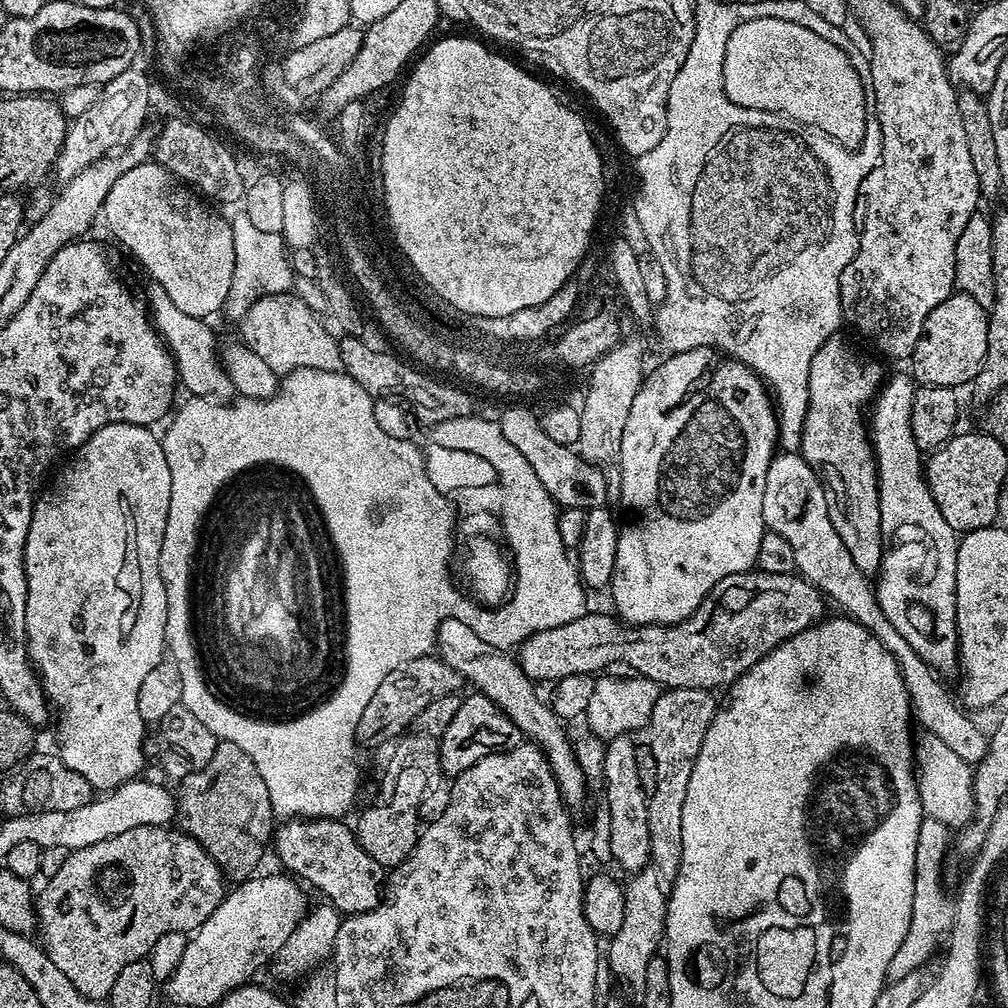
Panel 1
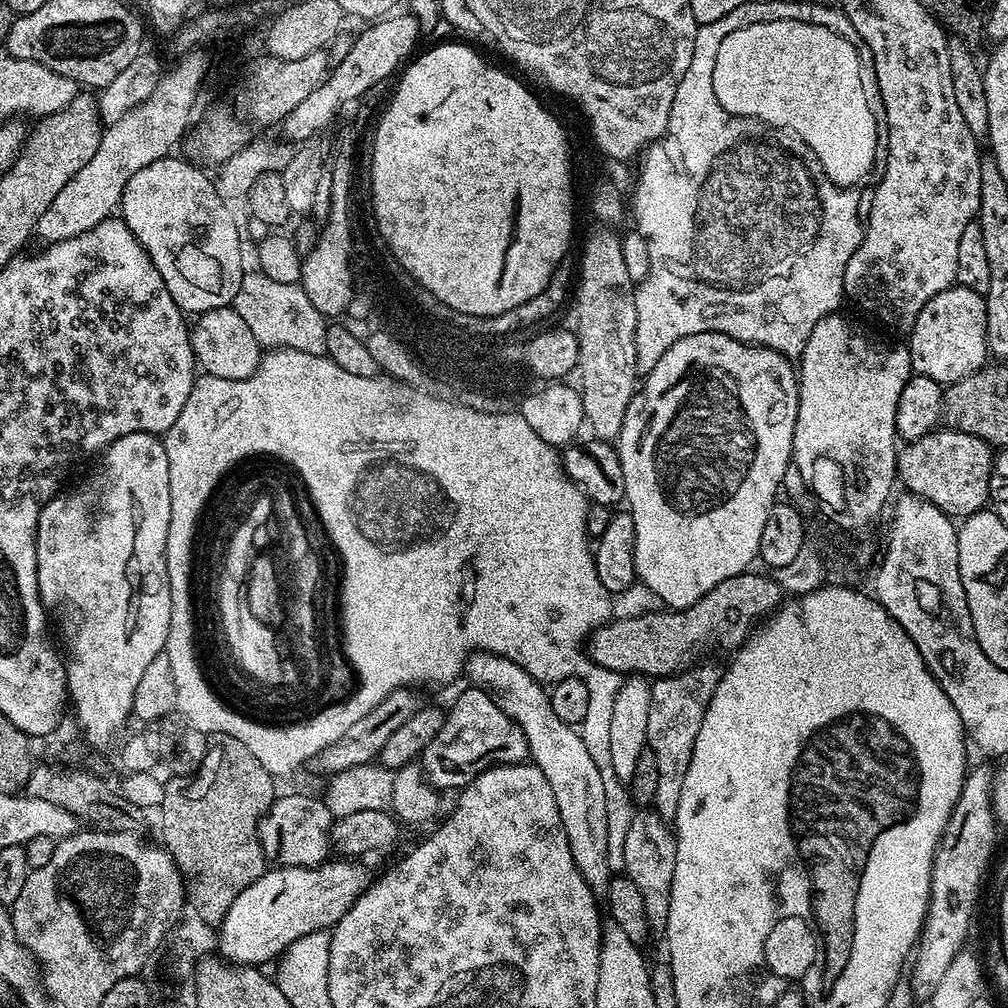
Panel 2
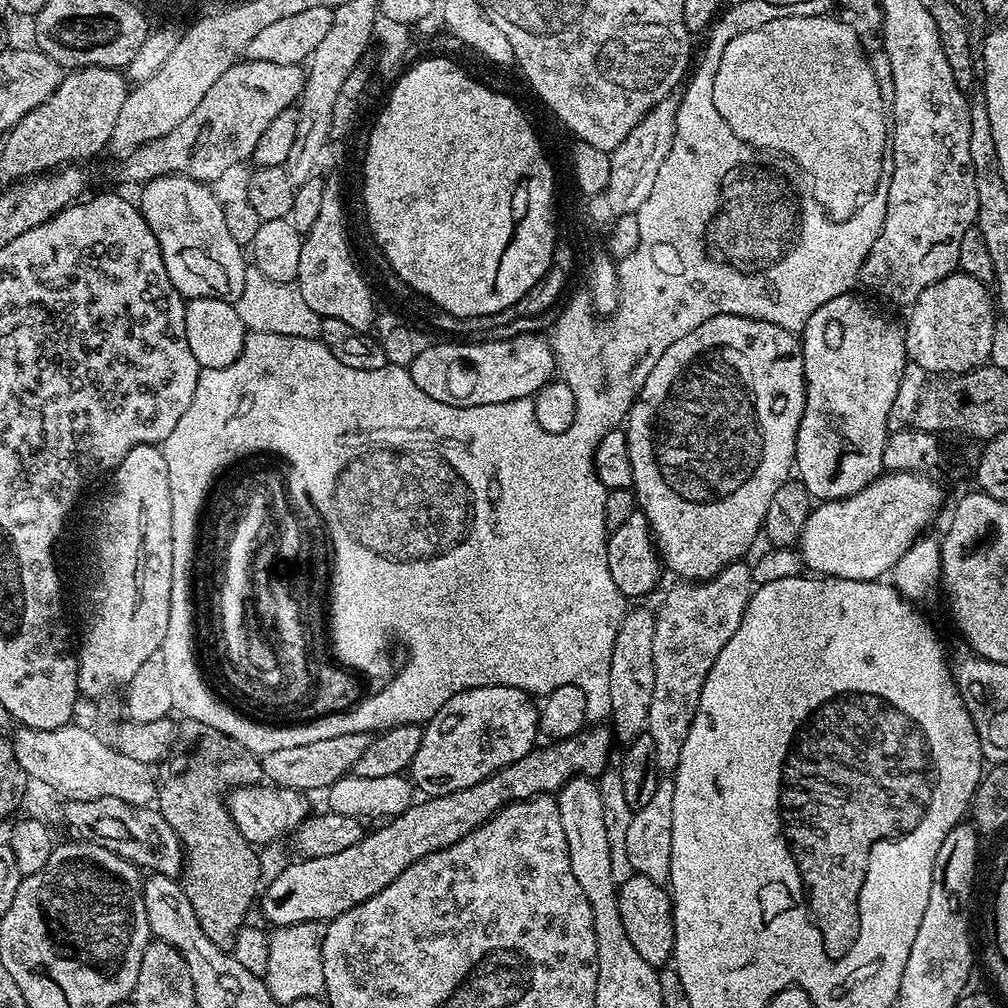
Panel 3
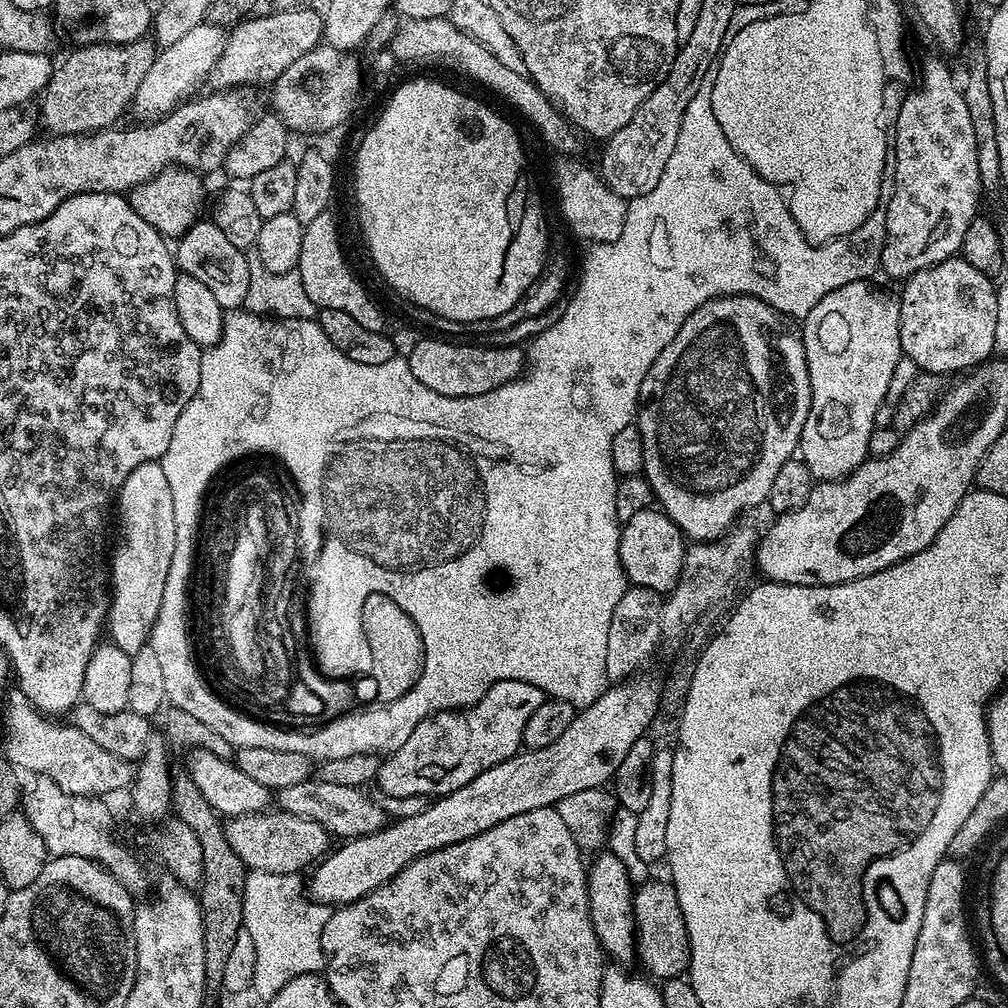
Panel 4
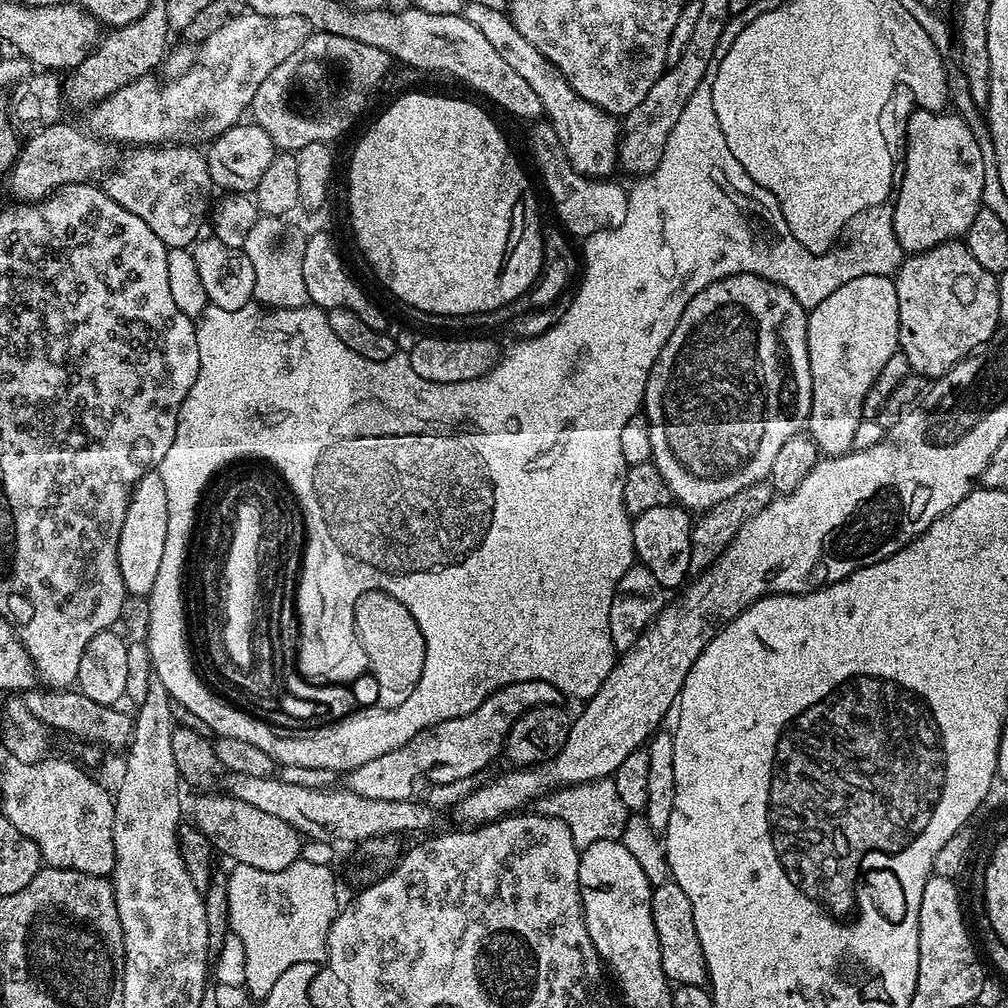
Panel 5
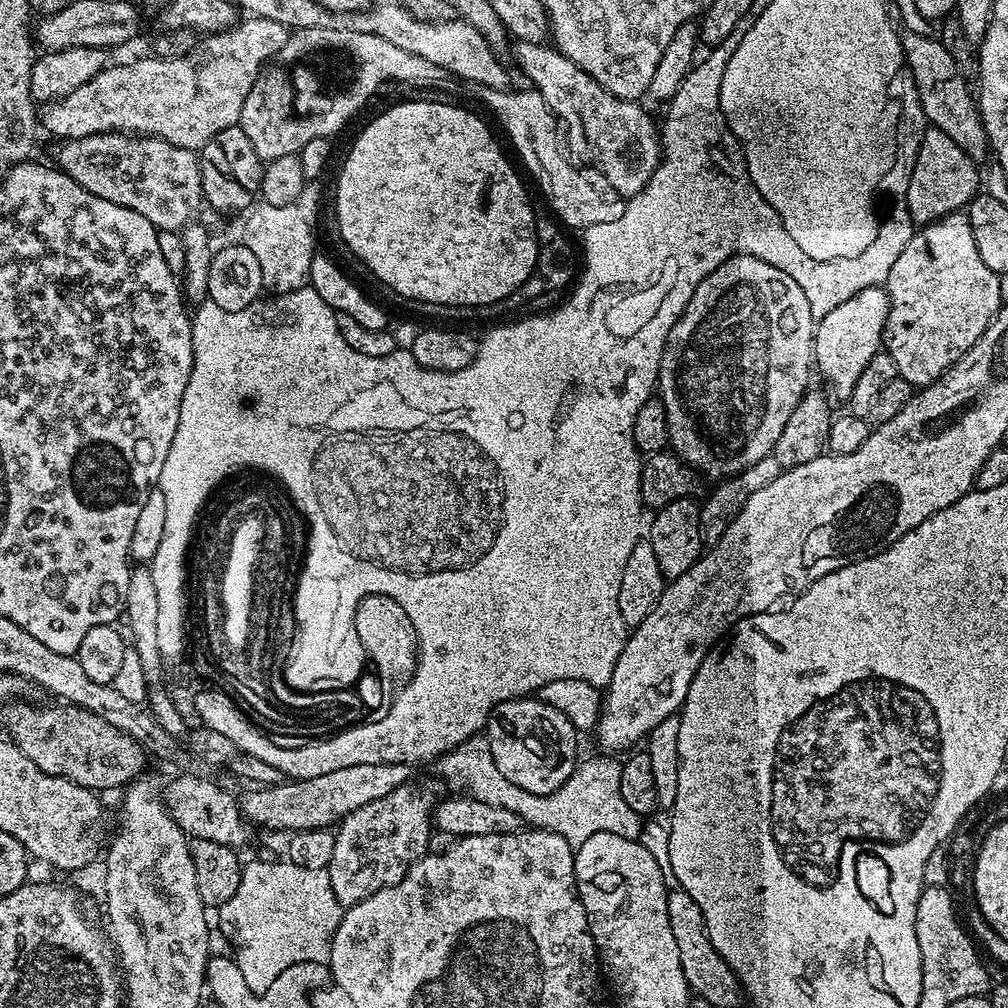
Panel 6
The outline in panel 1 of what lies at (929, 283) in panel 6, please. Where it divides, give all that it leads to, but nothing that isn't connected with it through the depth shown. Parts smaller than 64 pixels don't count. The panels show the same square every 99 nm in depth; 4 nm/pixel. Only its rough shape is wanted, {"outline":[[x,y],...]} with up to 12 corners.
{"outline":[[964,292],[926,318],[910,357],[917,385],[971,385],[988,312]]}

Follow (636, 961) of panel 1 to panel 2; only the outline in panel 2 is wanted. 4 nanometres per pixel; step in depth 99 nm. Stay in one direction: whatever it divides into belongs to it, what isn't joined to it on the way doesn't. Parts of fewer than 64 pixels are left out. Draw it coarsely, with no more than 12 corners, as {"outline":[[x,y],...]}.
{"outline":[[655,810],[626,830],[623,875],[642,894],[648,927],[670,918],[676,837]]}

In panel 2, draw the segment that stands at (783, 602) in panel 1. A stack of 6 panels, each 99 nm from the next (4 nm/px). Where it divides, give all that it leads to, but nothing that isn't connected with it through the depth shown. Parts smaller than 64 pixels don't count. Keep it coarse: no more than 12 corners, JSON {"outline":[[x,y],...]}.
{"outline":[[749,570],[679,610],[609,619],[586,641],[617,674],[675,676],[741,648],[780,607]]}

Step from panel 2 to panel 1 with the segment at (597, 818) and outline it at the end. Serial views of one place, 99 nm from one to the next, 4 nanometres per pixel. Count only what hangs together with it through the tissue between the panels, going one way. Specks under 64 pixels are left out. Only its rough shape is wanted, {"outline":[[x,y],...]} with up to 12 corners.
{"outline":[[445,618],[435,651],[544,751],[570,810],[590,781],[573,737],[507,651]]}

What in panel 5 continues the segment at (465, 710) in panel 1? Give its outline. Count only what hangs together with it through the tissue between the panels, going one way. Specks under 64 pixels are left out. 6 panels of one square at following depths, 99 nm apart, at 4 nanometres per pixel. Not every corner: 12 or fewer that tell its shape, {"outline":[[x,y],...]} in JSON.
{"outline":[[514,682],[470,714],[347,769],[346,788],[382,802],[479,777],[550,682]]}

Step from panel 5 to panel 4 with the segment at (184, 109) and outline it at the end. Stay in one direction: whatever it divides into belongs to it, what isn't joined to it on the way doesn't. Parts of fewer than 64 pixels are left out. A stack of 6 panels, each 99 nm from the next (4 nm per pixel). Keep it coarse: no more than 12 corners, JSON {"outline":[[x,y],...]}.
{"outline":[[272,10],[227,33],[216,90],[271,85],[320,47],[324,17]]}

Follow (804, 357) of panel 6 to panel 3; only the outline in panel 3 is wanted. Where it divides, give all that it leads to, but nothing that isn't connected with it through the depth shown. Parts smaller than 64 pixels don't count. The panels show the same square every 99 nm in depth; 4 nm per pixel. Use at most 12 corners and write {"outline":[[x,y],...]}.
{"outline":[[712,316],[626,417],[684,582],[745,559],[793,475],[801,337]]}

